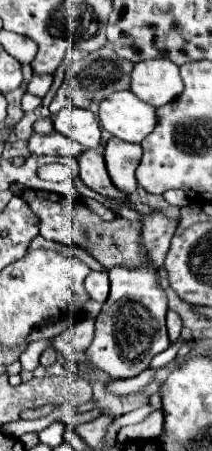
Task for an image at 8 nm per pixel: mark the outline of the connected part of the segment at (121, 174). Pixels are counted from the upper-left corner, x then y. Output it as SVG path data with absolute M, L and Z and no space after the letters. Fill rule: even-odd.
M111 137L105 145L105 165L113 185L125 195L129 203L139 199L135 169L141 161L141 145Z

